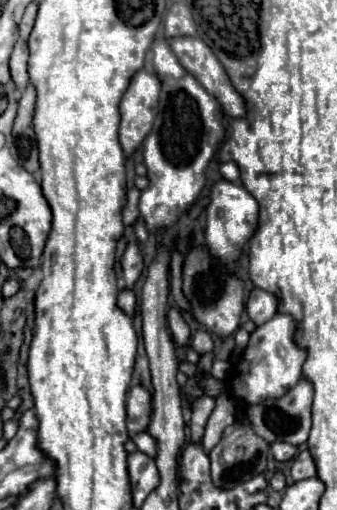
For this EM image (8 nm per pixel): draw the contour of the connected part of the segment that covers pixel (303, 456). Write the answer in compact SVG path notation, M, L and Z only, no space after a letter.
M308 451L298 453L298 457L292 463L292 471L290 471L294 481L302 481L302 479L310 479L316 475L316 465L312 461L312 455Z

